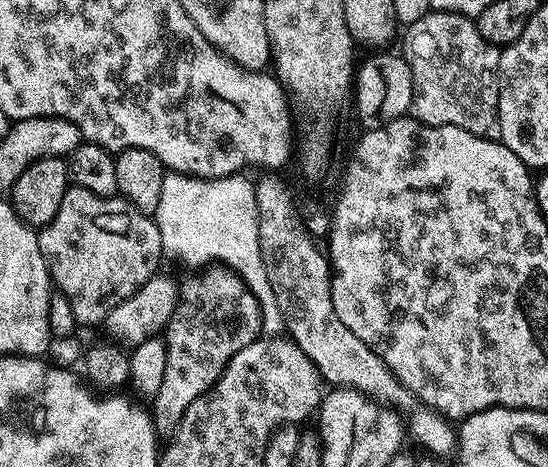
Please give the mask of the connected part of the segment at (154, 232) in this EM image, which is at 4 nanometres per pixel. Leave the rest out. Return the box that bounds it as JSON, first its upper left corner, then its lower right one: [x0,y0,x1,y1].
[37,185,164,327]

